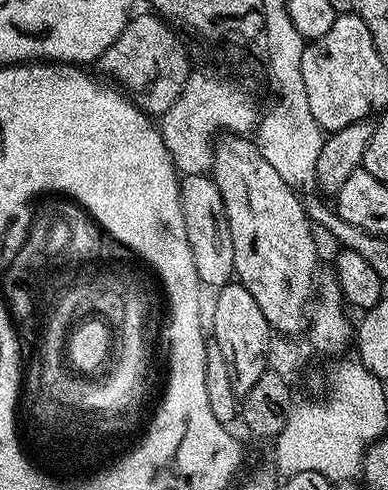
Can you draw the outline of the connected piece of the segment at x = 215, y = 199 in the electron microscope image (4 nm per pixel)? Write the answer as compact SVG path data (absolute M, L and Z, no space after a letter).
M187 174L180 179L179 204L183 208L183 224L187 228L187 244L191 244L191 256L195 258L195 272L199 272L202 287L220 288L234 277L235 248L231 248L231 228L227 224L227 212L223 196L209 174Z

